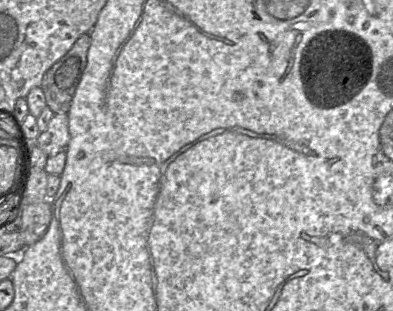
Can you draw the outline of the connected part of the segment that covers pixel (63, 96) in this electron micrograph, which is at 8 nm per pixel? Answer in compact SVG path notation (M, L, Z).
M83 34L67 53L45 72L40 87L44 93L46 105L54 114L69 112L87 63L90 45L90 34Z

